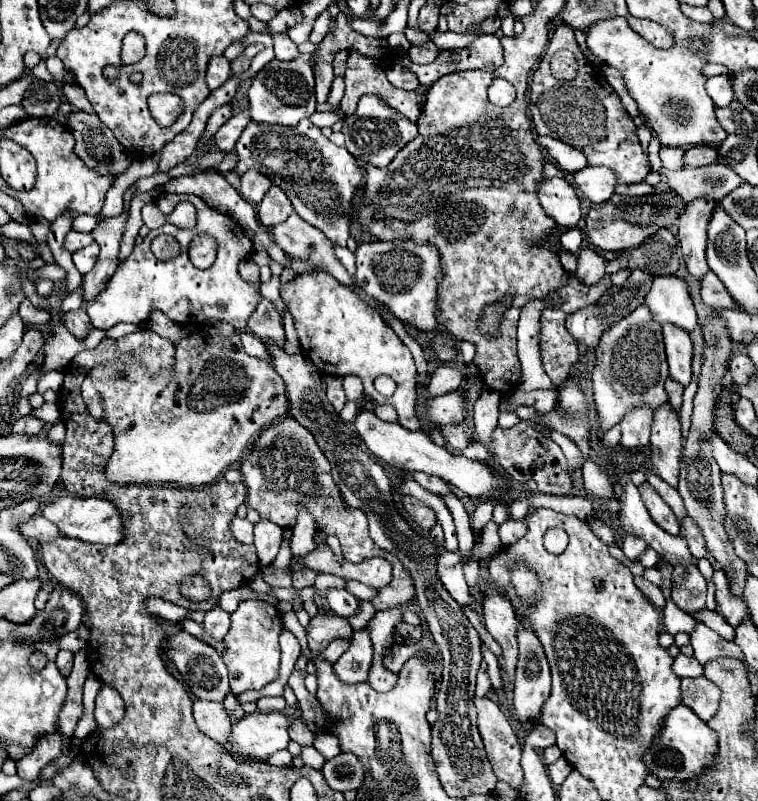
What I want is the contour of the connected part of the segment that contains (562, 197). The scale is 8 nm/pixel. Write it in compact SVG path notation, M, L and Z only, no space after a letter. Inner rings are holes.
M553 177L553 179L543 179L537 189L537 197L545 213L555 219L559 227L571 229L579 223L581 219L581 207L579 207L579 197L575 189L563 179L563 177Z

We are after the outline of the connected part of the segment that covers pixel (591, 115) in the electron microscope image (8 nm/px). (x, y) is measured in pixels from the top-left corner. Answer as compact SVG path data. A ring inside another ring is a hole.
M561 25L555 31L545 57L541 59L539 67L533 73L529 111L537 135L549 135L571 147L577 147L579 151L583 151L589 165L603 165L613 169L613 173L617 175L617 183L625 183L625 185L641 183L651 171L649 161L645 159L641 143L637 139L637 125L621 105L619 95L607 83L603 71L599 67L593 67L585 59L585 55L581 53L575 41L573 29L567 25ZM559 49L573 51L579 63L579 75L571 81L559 81L549 71L549 59Z

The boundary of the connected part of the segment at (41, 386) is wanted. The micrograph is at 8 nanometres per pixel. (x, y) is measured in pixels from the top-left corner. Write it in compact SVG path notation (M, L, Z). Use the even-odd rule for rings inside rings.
M45 371L45 375L38 381L37 392L45 393L48 389L53 389L56 392L62 387L64 373L59 371Z

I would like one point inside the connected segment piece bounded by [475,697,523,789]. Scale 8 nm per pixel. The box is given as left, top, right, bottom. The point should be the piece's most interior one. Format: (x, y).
(503, 748)

